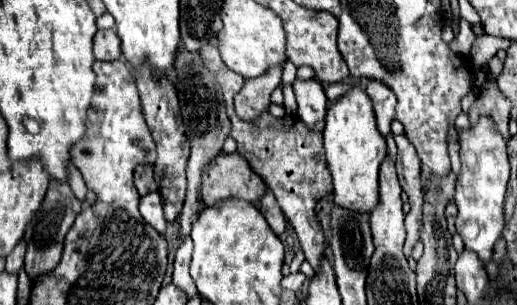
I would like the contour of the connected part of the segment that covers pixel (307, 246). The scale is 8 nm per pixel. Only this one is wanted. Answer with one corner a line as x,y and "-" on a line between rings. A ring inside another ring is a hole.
203,46
199,50
203,66
213,72
217,84
223,90
227,116
231,120
231,138
237,142
237,152
249,162
251,170
263,178
263,182
273,190
283,214
291,222
291,226
297,232
299,244
305,252
307,262
313,266
315,272
319,272
319,264
325,258
325,234
323,228
315,216
315,202
327,194
331,194
331,174
325,166
325,154
323,154
323,122
319,122
313,130
307,128
299,118
295,116
283,116
283,118
263,118
263,132
257,132
257,122
243,122
235,116
233,110
233,96
243,88
245,78
237,72
229,70
221,56
217,46

